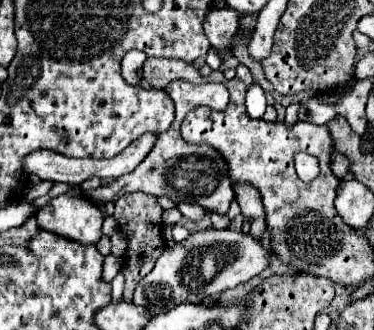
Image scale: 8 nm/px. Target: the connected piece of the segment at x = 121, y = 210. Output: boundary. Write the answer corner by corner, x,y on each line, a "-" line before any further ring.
130,193
124,195
120,199
114,201
116,209
114,209
114,219
118,221
118,229
124,235
124,239
128,241
128,249
126,249
126,257
124,257
124,269
128,269
128,273
124,273
126,277
126,287
124,287
124,301
132,301
134,289
140,283
140,279
144,275
148,275
148,271
154,269
156,259
164,253
166,249
166,241
162,235
164,223
162,223
162,207
158,203
158,199
154,195
146,195
146,193

